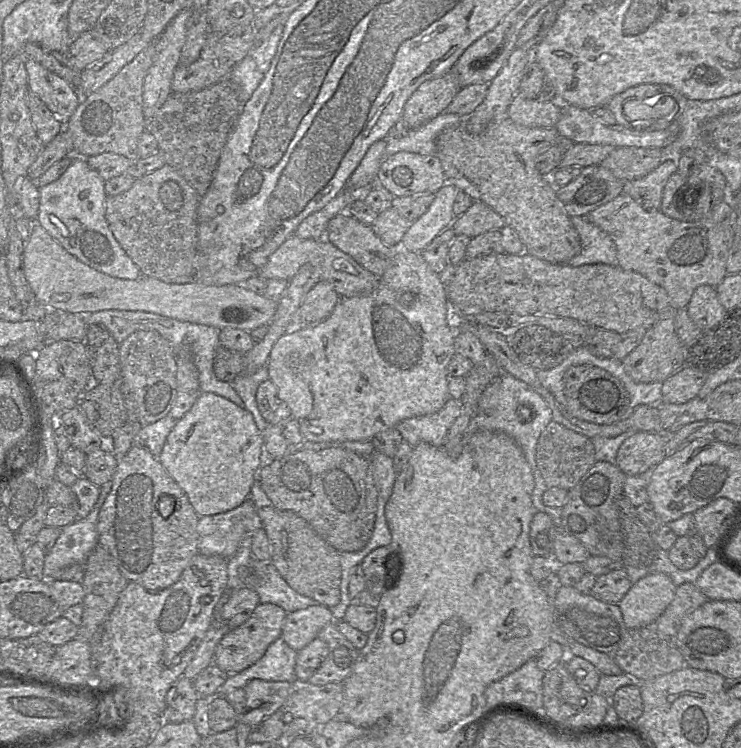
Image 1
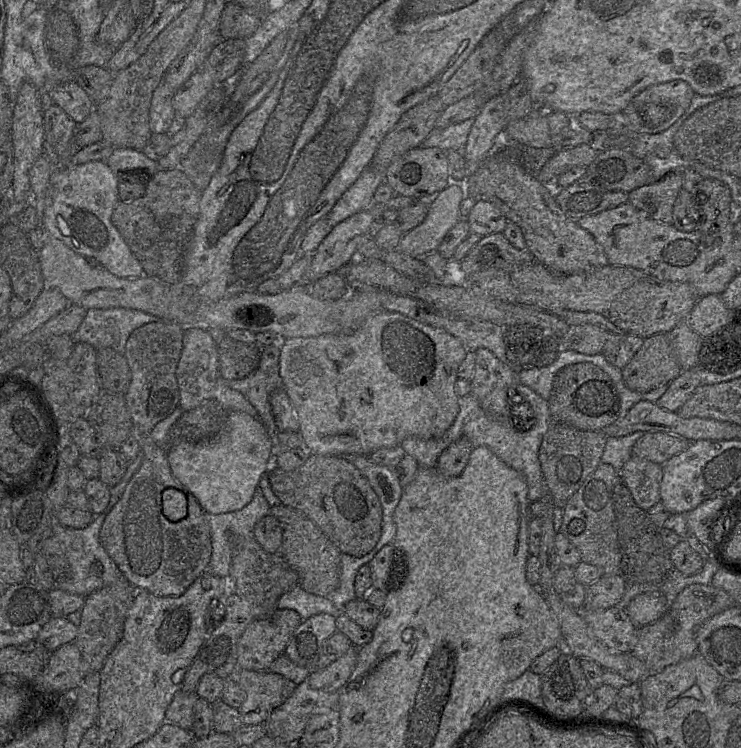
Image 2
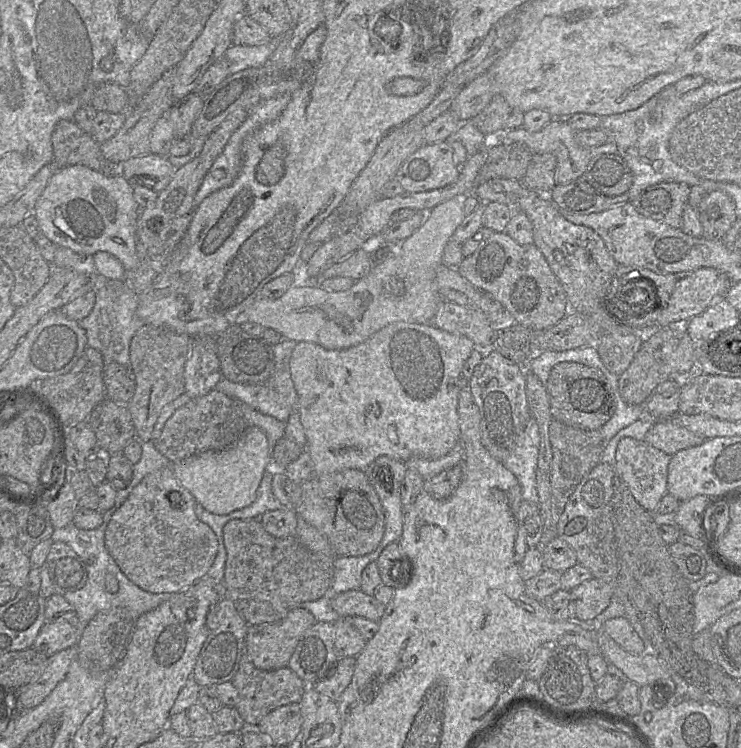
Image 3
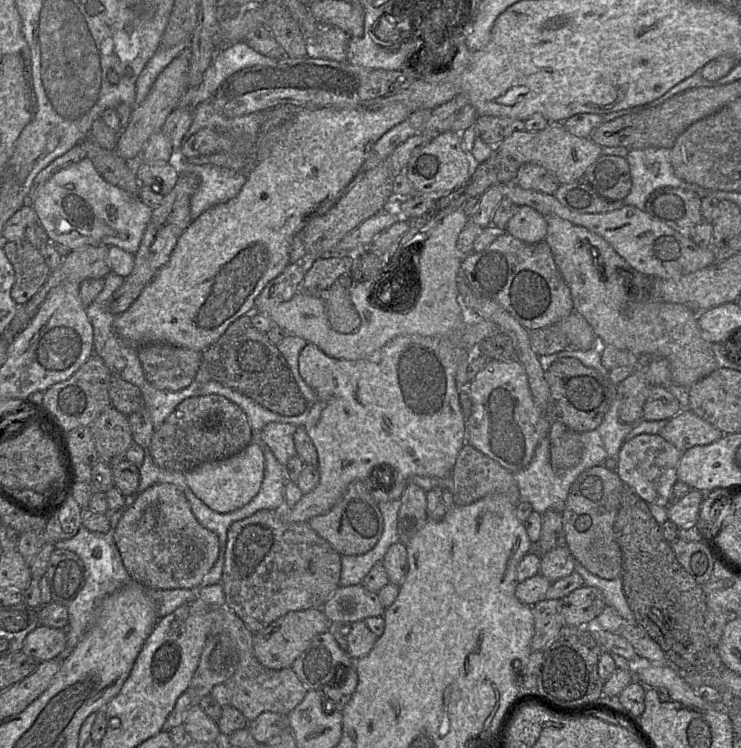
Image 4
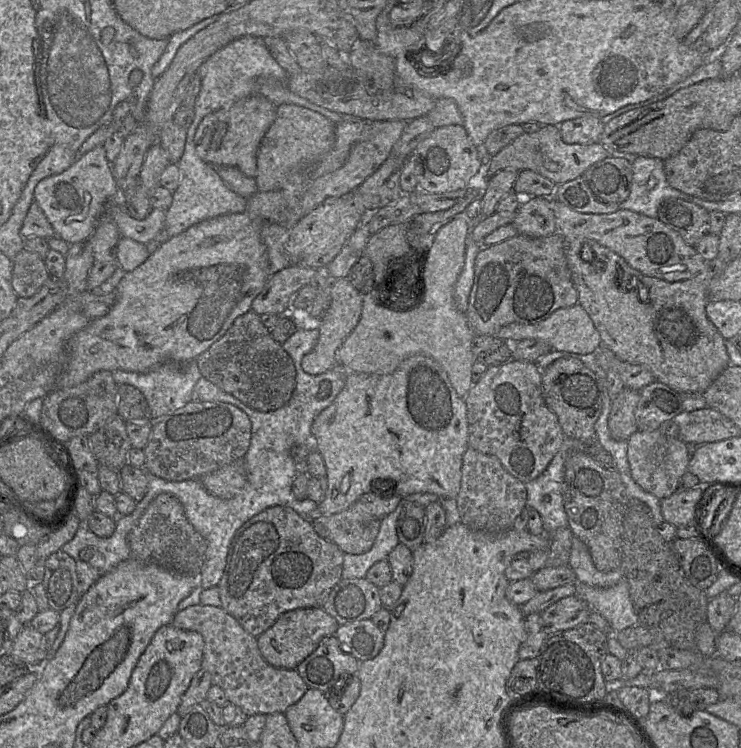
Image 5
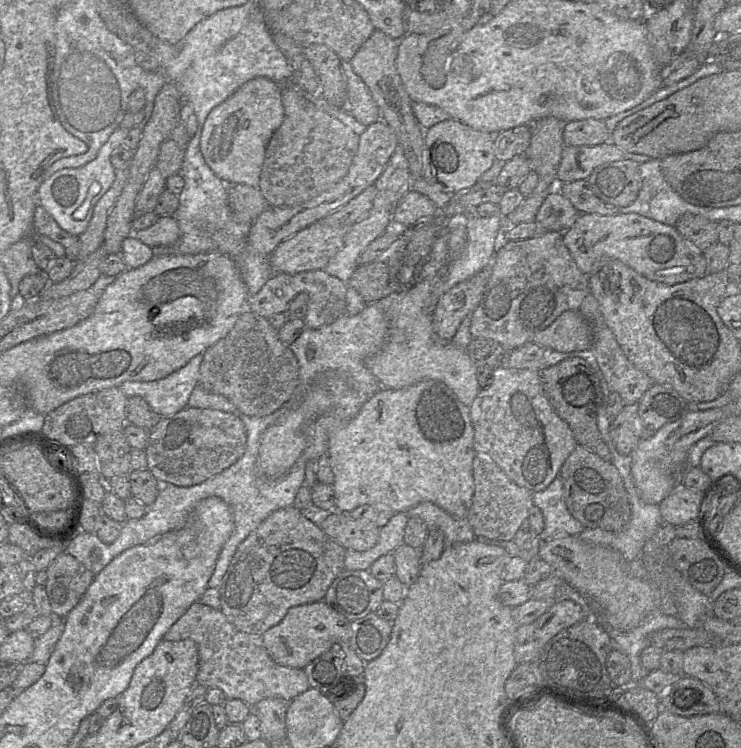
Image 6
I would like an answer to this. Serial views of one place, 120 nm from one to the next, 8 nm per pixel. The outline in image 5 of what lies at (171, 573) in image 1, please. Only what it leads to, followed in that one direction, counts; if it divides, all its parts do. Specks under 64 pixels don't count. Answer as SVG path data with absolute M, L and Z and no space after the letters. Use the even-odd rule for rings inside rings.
M169 493L157 495L128 533L131 557L143 562L152 562L174 574L199 576L207 550L206 540L186 518L184 508L176 497Z

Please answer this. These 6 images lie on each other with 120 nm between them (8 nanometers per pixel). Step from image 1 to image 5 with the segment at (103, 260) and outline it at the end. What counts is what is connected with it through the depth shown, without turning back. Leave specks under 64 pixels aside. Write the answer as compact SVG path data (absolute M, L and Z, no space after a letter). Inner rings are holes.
M103 145L81 156L67 170L40 181L35 188L34 200L51 223L57 237L70 245L87 241L103 215L108 215L115 221L122 238L130 238L142 244L152 241L165 229L166 212L162 210L153 208L143 220L130 216L121 201L113 167L106 158Z

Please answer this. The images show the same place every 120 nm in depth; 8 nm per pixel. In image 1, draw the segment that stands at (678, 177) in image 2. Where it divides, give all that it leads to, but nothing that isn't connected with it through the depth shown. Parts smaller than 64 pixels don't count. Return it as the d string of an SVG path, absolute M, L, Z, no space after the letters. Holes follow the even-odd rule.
M663 161L646 176L625 181L623 193L646 209L660 210L663 189L668 178L677 170L676 161Z

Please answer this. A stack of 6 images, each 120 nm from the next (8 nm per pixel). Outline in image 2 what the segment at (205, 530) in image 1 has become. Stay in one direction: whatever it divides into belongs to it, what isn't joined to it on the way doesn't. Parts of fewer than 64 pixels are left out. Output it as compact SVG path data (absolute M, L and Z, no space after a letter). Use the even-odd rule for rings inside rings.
M257 488L253 499L238 511L211 514L204 511L204 519L211 531L212 555L206 568L221 578L230 578L232 562L231 535L254 533L256 524L266 515L270 515L271 506L262 491Z

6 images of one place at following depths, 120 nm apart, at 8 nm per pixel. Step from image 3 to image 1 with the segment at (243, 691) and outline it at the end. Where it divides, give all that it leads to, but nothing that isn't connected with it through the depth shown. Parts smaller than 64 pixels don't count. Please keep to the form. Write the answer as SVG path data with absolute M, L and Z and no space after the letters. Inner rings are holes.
M253 679L243 689L246 692L246 704L238 720L255 727L264 719L273 715L286 702L293 683L287 681L265 681Z

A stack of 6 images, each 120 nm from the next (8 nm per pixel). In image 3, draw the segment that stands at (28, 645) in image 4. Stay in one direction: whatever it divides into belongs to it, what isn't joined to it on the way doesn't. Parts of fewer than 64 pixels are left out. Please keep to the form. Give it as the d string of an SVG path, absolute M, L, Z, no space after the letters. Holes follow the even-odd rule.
M68 621L45 622L32 648L50 657L57 652L76 646L77 642L77 629Z

